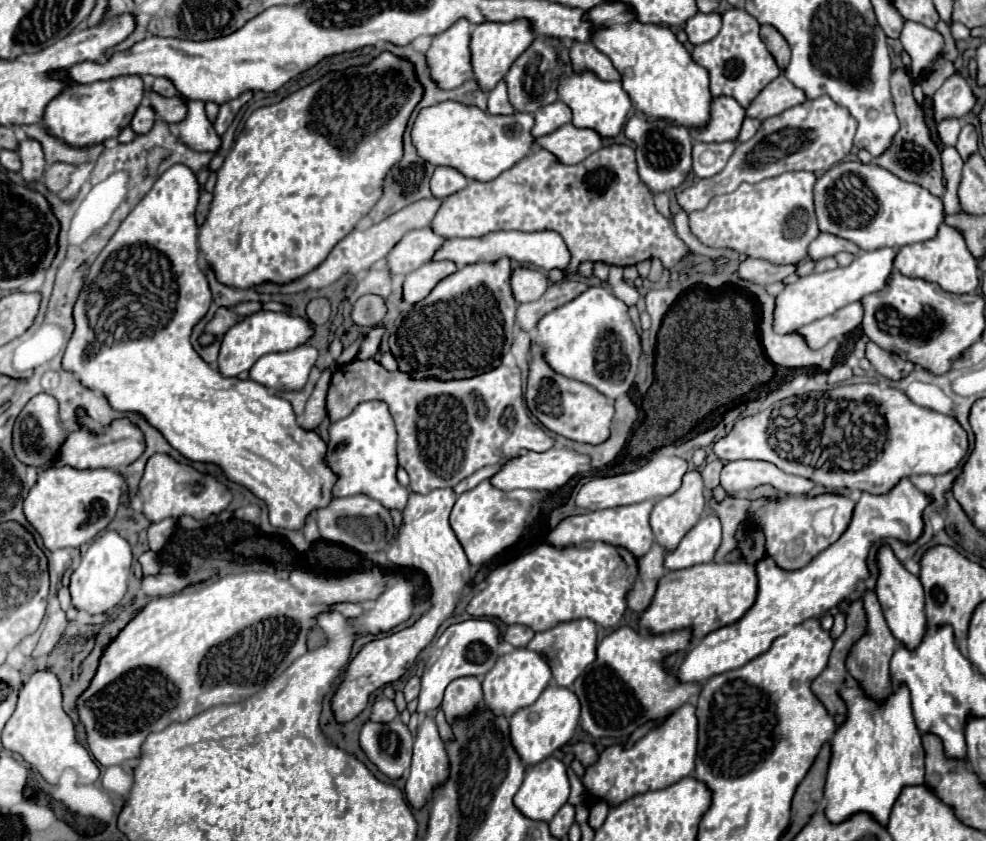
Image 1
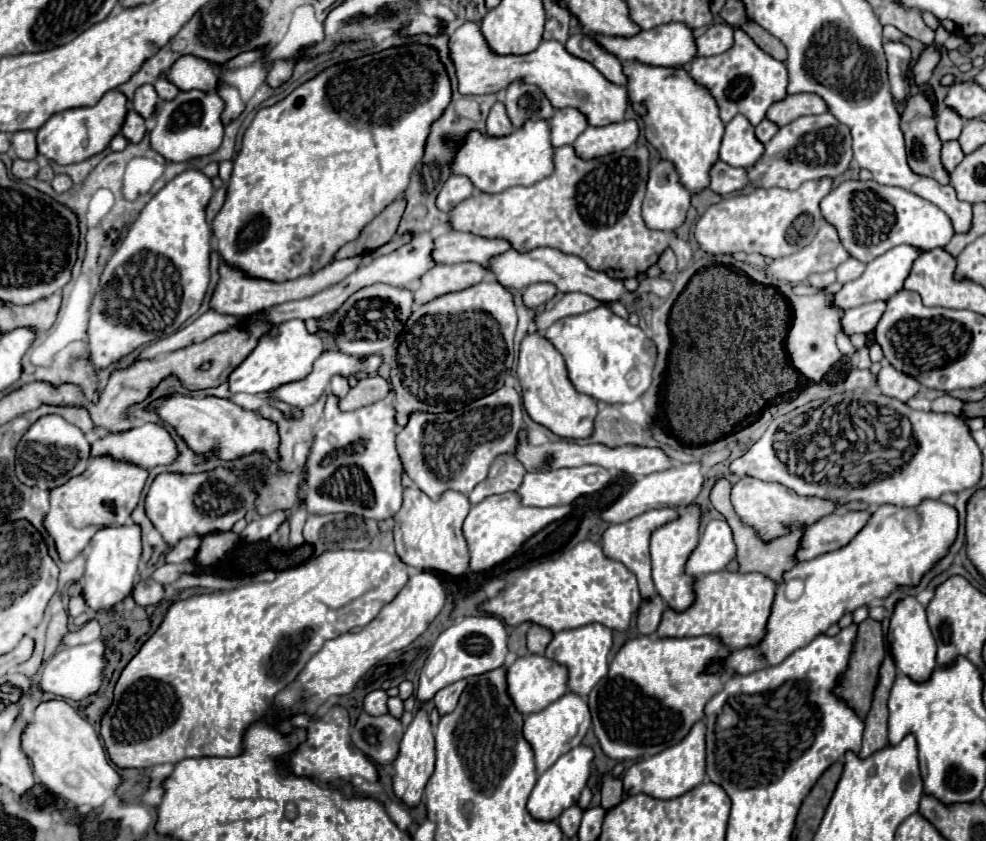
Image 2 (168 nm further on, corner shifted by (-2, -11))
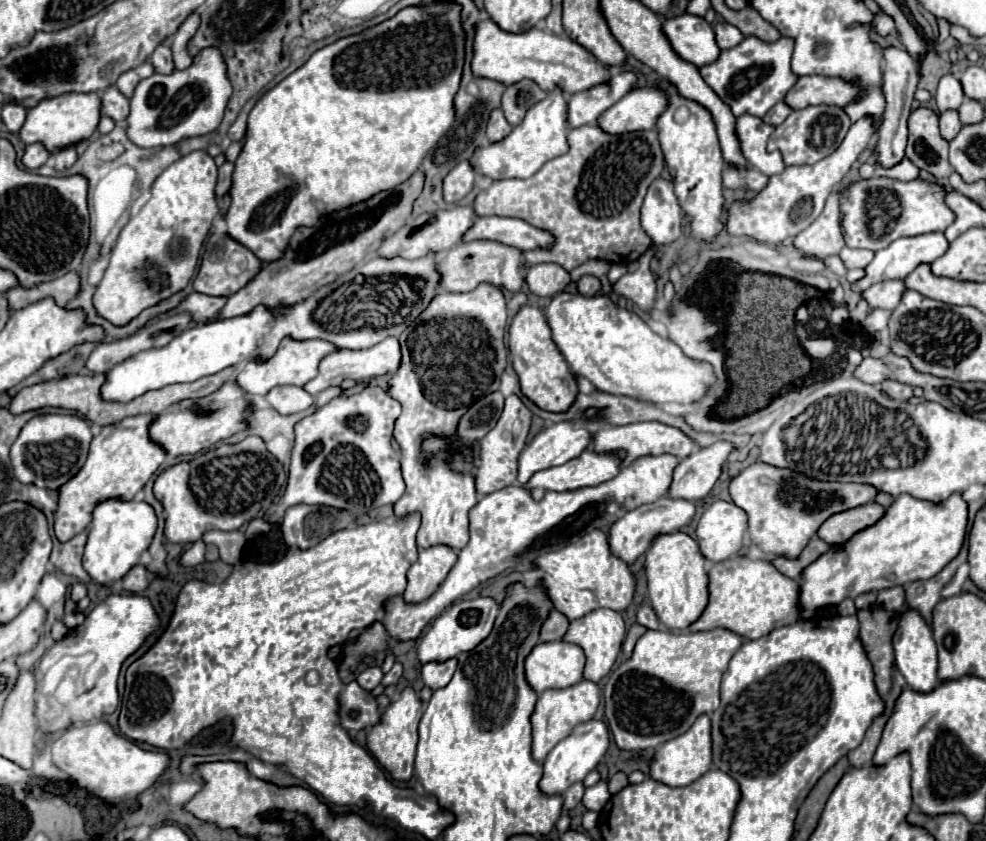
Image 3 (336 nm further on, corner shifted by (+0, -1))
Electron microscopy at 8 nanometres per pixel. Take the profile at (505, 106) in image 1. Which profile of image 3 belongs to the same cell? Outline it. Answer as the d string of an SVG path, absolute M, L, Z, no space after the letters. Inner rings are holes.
M494 110L494 112L490 114L488 128L486 128L488 142L500 142L500 140L504 140L510 132L512 132L512 126L506 122L502 110Z

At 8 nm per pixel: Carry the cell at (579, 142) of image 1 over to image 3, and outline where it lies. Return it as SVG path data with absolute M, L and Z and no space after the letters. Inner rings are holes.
M638 88L626 94L598 118L602 130L624 134L634 130L652 130L658 116L668 108L668 94L660 88Z

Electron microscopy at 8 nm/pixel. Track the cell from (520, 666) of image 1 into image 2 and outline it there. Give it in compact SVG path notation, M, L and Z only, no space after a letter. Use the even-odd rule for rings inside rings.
M536 654L516 658L506 670L506 692L520 714L528 716L540 712L566 692L566 668Z

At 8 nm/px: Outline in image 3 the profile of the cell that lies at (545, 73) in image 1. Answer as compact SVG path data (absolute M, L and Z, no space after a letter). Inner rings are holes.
M522 80L508 86L506 94L502 96L502 112L508 124L518 126L526 116L526 112L530 110L530 106L540 102L544 96L546 92L536 82L530 82L530 80Z

